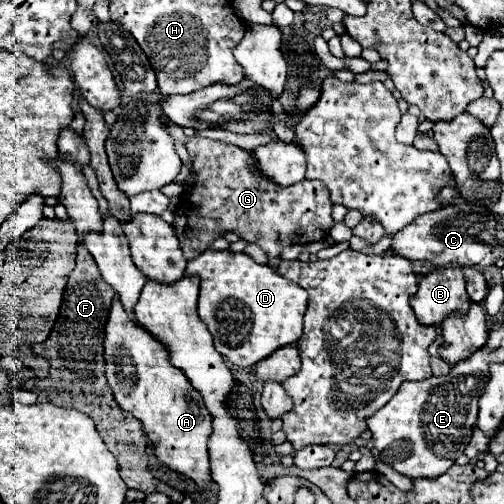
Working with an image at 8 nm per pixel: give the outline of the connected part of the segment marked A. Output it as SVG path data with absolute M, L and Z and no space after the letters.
M114 299L110 319L106 325L104 339L106 355L106 377L114 391L118 405L140 419L146 433L146 441L154 447L158 461L196 485L198 491L206 491L212 483L210 459L208 459L208 437L212 433L212 419L204 407L204 401L184 373L168 363L168 351L160 341L154 341L146 329L132 323L122 309L120 301Z

